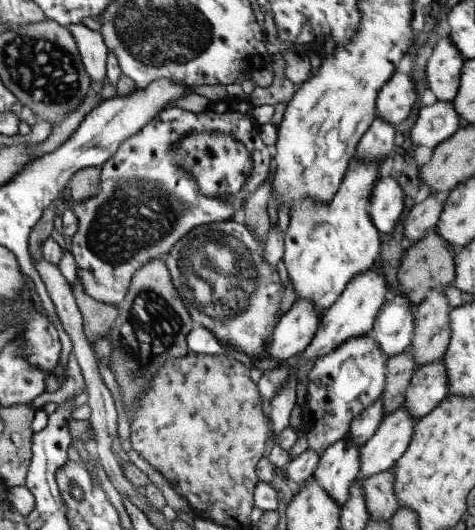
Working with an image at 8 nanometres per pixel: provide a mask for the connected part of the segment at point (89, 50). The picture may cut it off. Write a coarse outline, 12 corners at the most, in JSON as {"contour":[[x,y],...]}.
{"contour":[[66,27],[91,81],[105,79],[107,49],[100,33]]}

